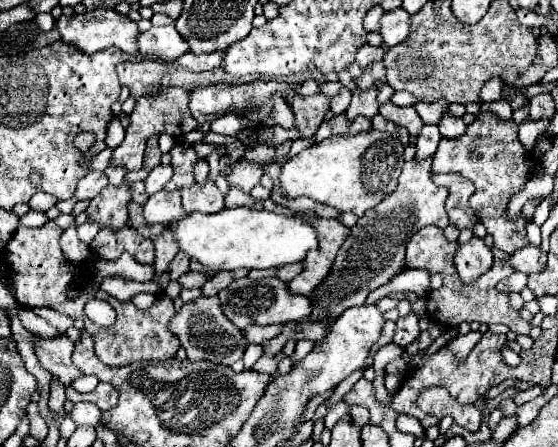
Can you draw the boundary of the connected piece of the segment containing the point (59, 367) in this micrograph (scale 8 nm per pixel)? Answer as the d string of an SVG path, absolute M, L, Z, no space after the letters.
M67 335L51 341L37 337L35 355L41 367L47 369L51 375L59 377L63 385L71 385L71 381L81 375L81 371L71 363L71 347L67 345Z

